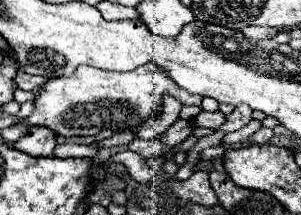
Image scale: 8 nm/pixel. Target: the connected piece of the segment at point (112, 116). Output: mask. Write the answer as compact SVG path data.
M154 64L138 66L132 72L108 72L94 66L80 66L72 76L50 78L44 86L34 90L34 110L30 116L18 120L18 124L46 126L60 136L94 136L104 128L112 128L114 132L126 130L144 124L152 112L160 112L166 92L176 96L182 104L200 106L202 102L200 96L184 92Z

